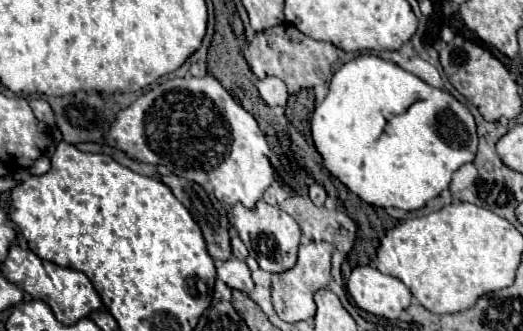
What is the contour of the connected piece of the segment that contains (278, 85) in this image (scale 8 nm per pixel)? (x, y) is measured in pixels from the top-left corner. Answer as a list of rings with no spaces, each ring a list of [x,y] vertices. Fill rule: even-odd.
[[[269,76],[257,82],[257,90],[261,94],[261,98],[269,104],[269,106],[285,106],[287,104],[287,86],[283,80],[279,80],[277,76]]]

